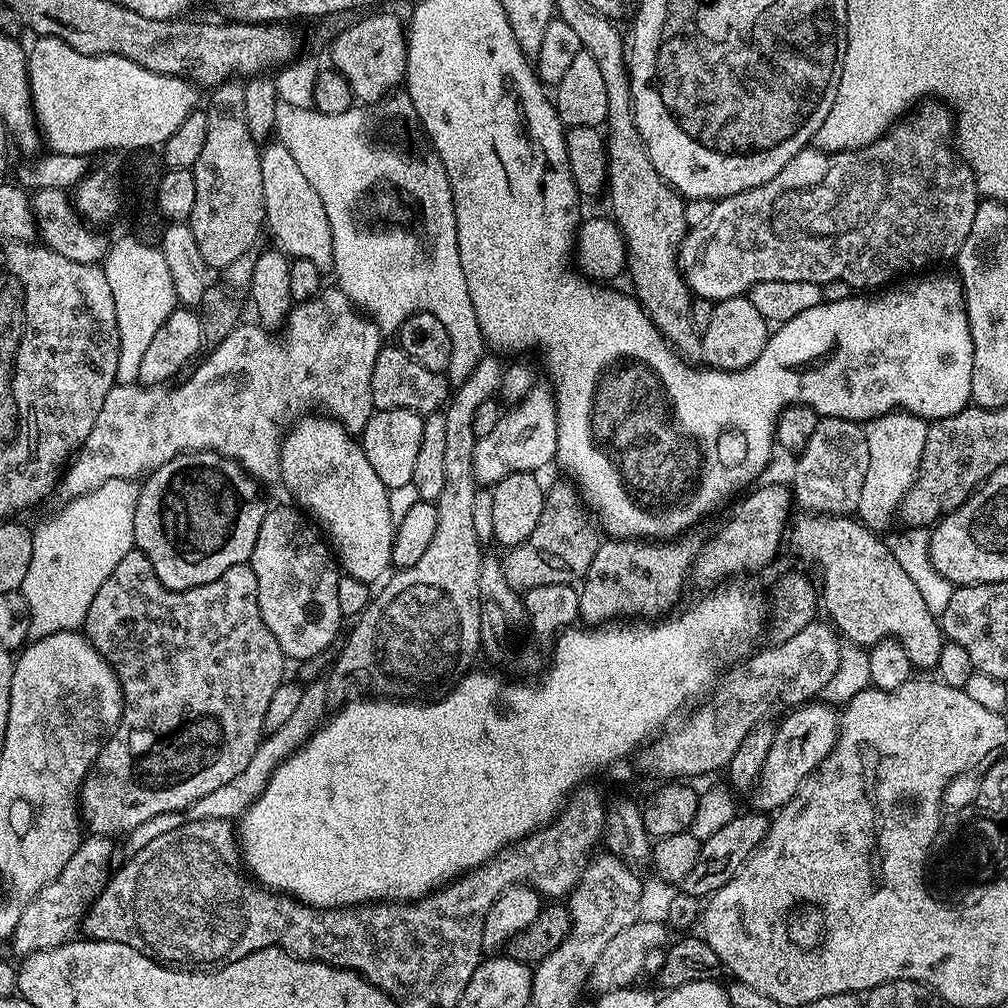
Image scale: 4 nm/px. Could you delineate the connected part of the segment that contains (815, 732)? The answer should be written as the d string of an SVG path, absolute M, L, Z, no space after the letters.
M808 702L797 707L781 724L775 725L776 733L774 742L770 746L770 754L766 754L766 766L762 766L762 774L757 778L752 787L750 799L751 807L757 812L775 814L786 807L790 798L798 794L798 790L806 782L806 778L820 767L820 763L830 754L830 750L836 744L836 735L840 733L840 717L837 709L827 702Z

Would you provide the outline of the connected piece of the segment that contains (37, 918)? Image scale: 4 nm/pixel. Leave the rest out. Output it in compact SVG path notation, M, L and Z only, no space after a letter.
M89 835L81 839L78 850L74 850L74 858L66 862L62 874L58 874L58 878L46 885L28 903L26 910L22 910L22 918L18 918L18 926L10 941L10 948L17 952L17 957L23 958L38 950L50 950L68 943L75 933L72 931L81 927L90 905L106 883L110 872L108 863L112 860L112 844L113 841L106 836Z

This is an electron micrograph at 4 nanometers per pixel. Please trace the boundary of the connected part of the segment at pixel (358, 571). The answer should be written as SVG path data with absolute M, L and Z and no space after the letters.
M320 414L301 417L281 441L280 477L293 501L329 540L345 575L369 584L387 575L395 532L388 508L389 489L375 473L361 443L340 421Z

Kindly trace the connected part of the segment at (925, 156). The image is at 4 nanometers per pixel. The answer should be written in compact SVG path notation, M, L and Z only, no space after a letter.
M929 98L915 105L903 119L865 148L851 148L849 152L822 152L815 146L803 148L798 154L794 154L794 158L790 158L790 162L786 162L786 166L782 166L782 170L778 170L778 174L774 174L774 178L770 178L770 182L715 201L710 210L710 218L706 218L702 226L691 229L680 243L680 270L693 297L713 302L743 296L758 282L814 282L823 285L842 279L853 290L876 290L897 278L923 273L933 266L943 265L940 264L943 260L951 261L956 257L960 253L962 242L966 242L966 234L970 234L976 208L981 203L982 197L976 190L972 167L961 158L954 147L954 113L949 105Z

